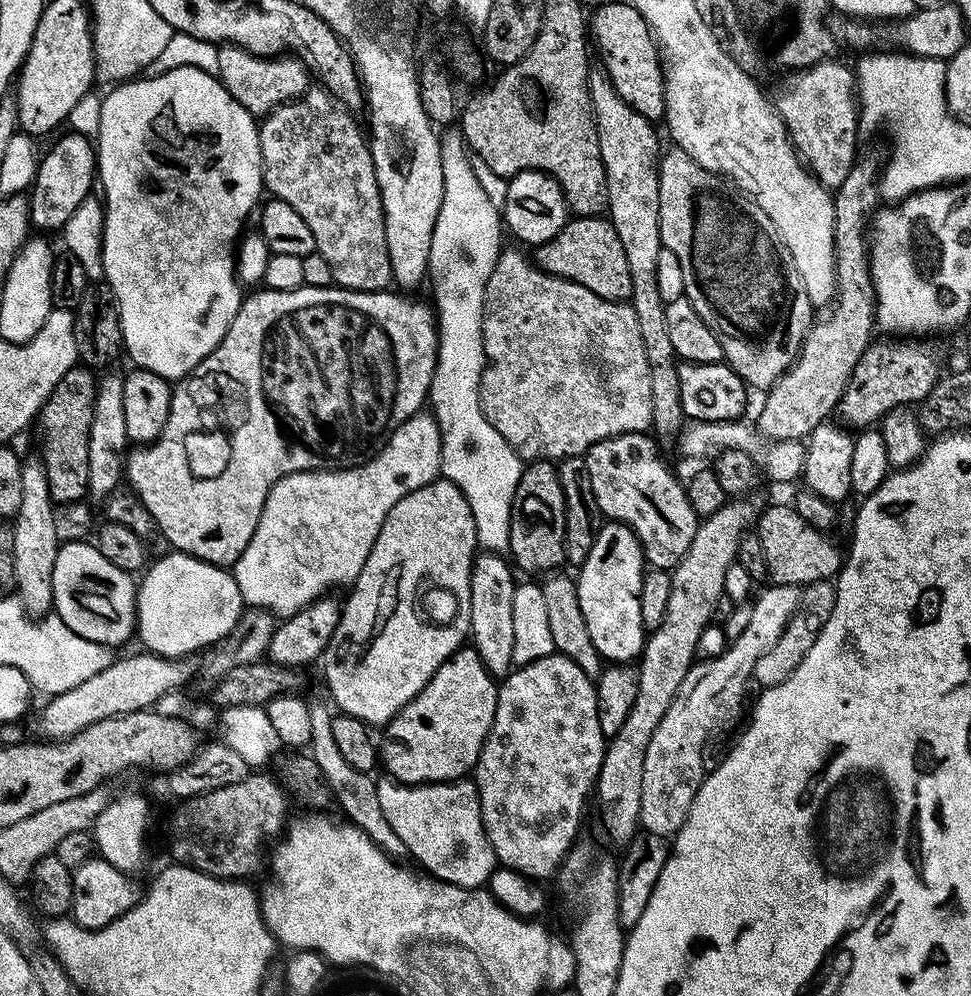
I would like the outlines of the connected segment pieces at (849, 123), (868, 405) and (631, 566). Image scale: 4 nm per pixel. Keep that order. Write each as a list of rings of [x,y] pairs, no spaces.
[[[829,58],[821,63],[813,64],[811,68],[806,68],[803,70],[793,71],[780,84],[780,93],[774,96],[774,105],[777,112],[780,113],[781,119],[784,120],[784,124],[788,129],[789,137],[792,143],[795,145],[796,151],[799,153],[800,159],[805,165],[810,169],[813,176],[824,185],[825,188],[829,190],[835,190],[840,187],[842,182],[846,182],[846,174],[850,174],[853,162],[856,161],[858,155],[858,149],[856,149],[856,134],[858,135],[859,129],[859,111],[857,105],[857,87],[856,78],[853,69],[847,68],[844,64],[835,64],[835,59]]]
[[[908,338],[873,339],[862,358],[858,358],[858,366],[854,366],[854,374],[850,374],[850,382],[836,403],[835,415],[841,416],[839,419],[849,429],[868,430],[883,420],[888,412],[919,405],[930,390],[934,390],[942,375],[935,346],[924,343],[928,342],[913,342]]]
[[[608,522],[601,527],[598,538],[594,538],[594,546],[590,546],[590,554],[586,562],[579,565],[580,576],[575,577],[578,590],[578,606],[582,606],[582,618],[586,618],[586,630],[590,630],[590,638],[598,654],[608,662],[632,662],[644,651],[646,629],[642,622],[640,609],[640,591],[642,578],[646,571],[644,551],[640,548],[640,540],[624,524]]]

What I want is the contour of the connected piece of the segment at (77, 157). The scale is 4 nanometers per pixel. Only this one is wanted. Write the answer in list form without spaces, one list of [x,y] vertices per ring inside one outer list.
[[[71,130],[47,153],[41,155],[40,164],[36,167],[36,181],[30,189],[30,214],[32,227],[63,229],[64,224],[77,210],[79,204],[93,195],[94,185],[98,180],[96,149],[93,141],[87,136]]]

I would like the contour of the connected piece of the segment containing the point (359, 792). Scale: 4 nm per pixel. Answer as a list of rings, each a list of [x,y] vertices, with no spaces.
[[[316,698],[307,701],[307,713],[310,717],[311,730],[311,738],[308,744],[310,749],[312,748],[310,756],[318,764],[318,770],[322,770],[326,782],[330,784],[330,790],[333,791],[335,807],[344,811],[343,819],[347,823],[358,826],[358,830],[365,832],[389,856],[393,858],[403,857],[405,851],[402,838],[398,838],[398,834],[394,834],[390,822],[386,822],[386,814],[382,814],[382,806],[378,803],[377,777],[372,772],[354,770],[350,766],[350,762],[346,762],[346,758],[342,758],[342,754],[338,751],[338,746],[334,743],[332,734],[334,712],[327,703],[325,704],[320,704]]]

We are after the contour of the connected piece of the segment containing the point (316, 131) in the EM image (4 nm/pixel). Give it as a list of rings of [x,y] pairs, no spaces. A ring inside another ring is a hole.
[[[323,86],[309,87],[308,91],[300,95],[297,100],[289,100],[287,104],[279,104],[273,112],[269,112],[258,124],[264,186],[275,199],[290,202],[290,206],[294,206],[294,210],[298,210],[298,214],[302,214],[306,226],[310,226],[310,230],[314,230],[316,251],[322,254],[322,258],[326,258],[326,262],[330,262],[330,270],[334,270],[334,281],[339,287],[348,288],[351,292],[383,292],[393,283],[393,278],[390,270],[390,254],[386,250],[386,226],[384,225],[382,198],[380,197],[380,187],[374,170],[369,141],[362,131],[361,121],[359,124],[352,116],[355,116],[353,109],[347,108],[340,100],[335,100],[327,88]]]

